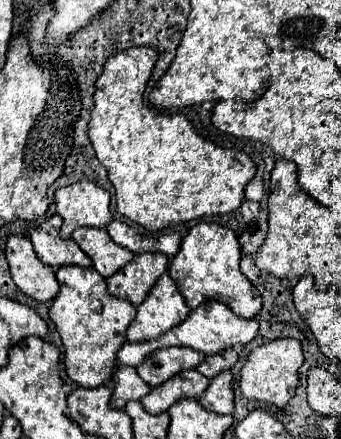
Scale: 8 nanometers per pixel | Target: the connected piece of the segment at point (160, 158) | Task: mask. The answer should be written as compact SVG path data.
M134 47L112 55L104 65L102 75L96 79L94 109L88 123L88 139L116 189L118 213L142 225L148 233L156 233L204 215L236 211L244 201L246 183L256 173L256 167L246 153L222 149L202 139L185 115L156 113L154 109L142 105L142 93L156 61L158 51L152 47Z

